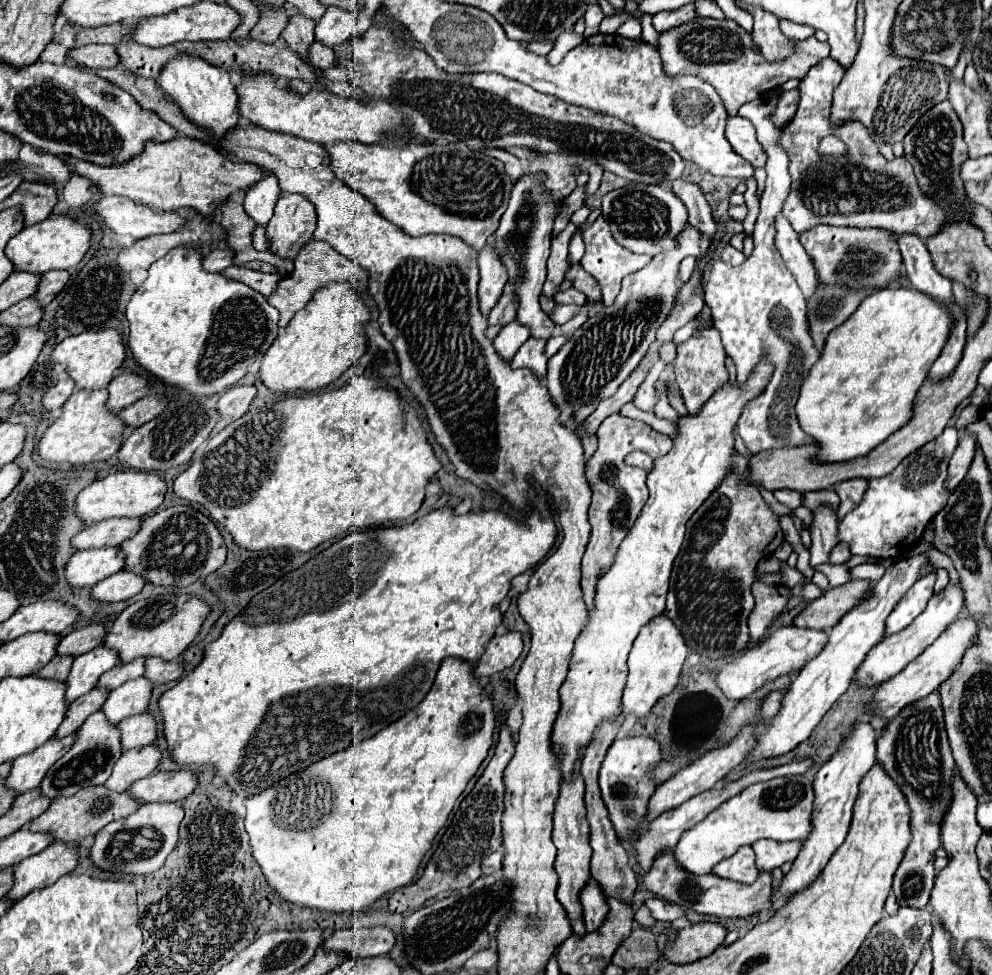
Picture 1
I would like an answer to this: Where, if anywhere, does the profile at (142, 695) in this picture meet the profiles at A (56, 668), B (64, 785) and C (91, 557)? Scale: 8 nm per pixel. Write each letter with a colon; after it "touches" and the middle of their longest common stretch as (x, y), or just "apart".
A: apart
B: touches (106, 719)
C: apart

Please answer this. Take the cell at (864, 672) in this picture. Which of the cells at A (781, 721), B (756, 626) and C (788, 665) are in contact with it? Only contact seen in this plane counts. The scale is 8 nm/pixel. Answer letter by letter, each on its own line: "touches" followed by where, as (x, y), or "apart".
A: touches (866, 657)
B: apart
C: apart

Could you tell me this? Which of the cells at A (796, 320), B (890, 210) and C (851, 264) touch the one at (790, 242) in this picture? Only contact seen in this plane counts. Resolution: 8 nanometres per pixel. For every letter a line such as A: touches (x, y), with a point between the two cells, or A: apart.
A: touches (783, 259)
B: touches (790, 223)
C: touches (810, 258)

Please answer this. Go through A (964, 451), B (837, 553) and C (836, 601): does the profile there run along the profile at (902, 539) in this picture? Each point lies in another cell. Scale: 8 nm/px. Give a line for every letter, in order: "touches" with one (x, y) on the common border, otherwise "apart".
A: touches (949, 462)
B: touches (847, 545)
C: apart

